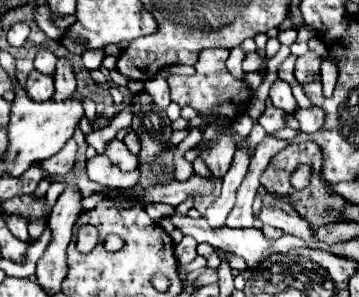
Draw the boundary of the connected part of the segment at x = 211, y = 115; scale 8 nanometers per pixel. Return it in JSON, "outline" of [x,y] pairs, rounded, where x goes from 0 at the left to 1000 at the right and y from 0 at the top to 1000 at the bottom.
{"outline":[[[621,158],[565,165],[543,212],[538,259],[482,253],[465,266],[465,279],[476,293],[476,340],[487,340],[504,360],[515,360],[515,354],[538,360],[560,387],[571,421],[588,421],[593,407],[610,407],[610,401],[627,414],[649,414],[660,394],[671,394],[694,367],[699,300],[677,266],[655,266],[632,239],[632,226],[627,226],[632,192],[638,192],[638,165],[621,165]]]}

